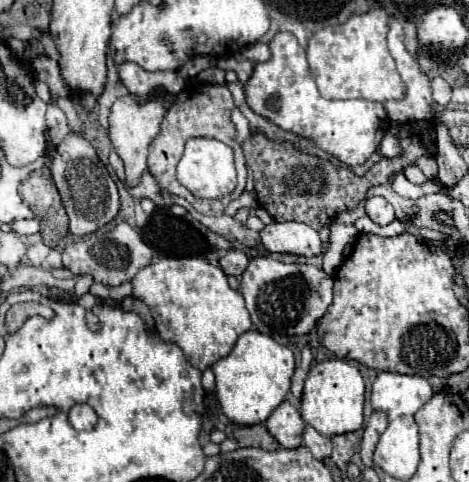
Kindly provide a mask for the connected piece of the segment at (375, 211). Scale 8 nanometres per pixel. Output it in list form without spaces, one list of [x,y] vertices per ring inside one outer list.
[[[372,196],[366,200],[366,214],[380,226],[386,226],[396,218],[392,204],[380,196]]]

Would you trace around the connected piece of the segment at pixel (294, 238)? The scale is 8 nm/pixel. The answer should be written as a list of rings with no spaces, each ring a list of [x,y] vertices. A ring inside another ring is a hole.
[[[272,222],[260,232],[260,242],[268,252],[294,254],[294,256],[318,256],[322,254],[322,242],[314,228],[302,222]]]

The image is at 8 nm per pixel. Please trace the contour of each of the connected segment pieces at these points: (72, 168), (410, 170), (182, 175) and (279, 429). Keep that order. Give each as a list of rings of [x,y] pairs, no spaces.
[[[72,132],[68,138],[64,138],[64,142],[56,148],[56,156],[52,158],[50,170],[56,182],[56,188],[62,196],[66,214],[70,218],[72,236],[82,238],[86,234],[92,234],[116,218],[120,210],[120,198],[118,198],[116,184],[114,180],[110,180],[106,166],[100,162],[92,144],[82,134]]]
[[[406,166],[404,168],[404,176],[410,180],[410,182],[414,182],[414,184],[422,184],[422,182],[426,182],[428,178],[422,174],[422,170],[418,168],[418,166]]]
[[[190,138],[184,148],[184,156],[178,162],[176,178],[198,198],[222,198],[236,188],[236,168],[232,148],[214,138]]]
[[[284,400],[266,420],[268,432],[280,442],[282,448],[298,448],[302,446],[302,432],[304,432],[304,420],[298,412],[298,408]]]

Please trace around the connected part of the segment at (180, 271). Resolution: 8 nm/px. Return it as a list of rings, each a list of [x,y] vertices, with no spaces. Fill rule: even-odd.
[[[160,258],[142,268],[134,276],[132,286],[134,296],[150,308],[160,338],[178,344],[186,360],[200,370],[228,356],[238,336],[252,326],[240,292],[230,288],[218,266],[203,258]]]

